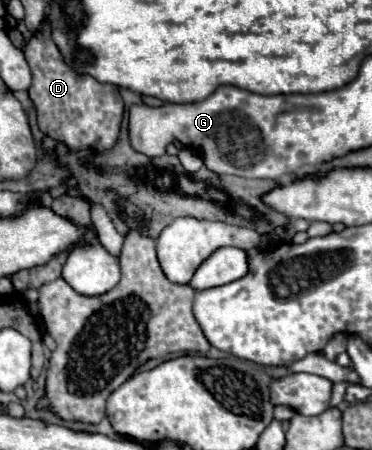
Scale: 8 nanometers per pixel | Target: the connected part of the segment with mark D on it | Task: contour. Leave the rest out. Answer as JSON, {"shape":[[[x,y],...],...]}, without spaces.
{"shape":[[[48,24],[28,40],[24,54],[32,70],[32,86],[28,94],[36,106],[40,130],[72,150],[110,148],[118,138],[124,114],[124,102],[118,88],[114,84],[102,84],[88,74],[74,74],[74,70],[62,62],[62,54],[58,54],[58,48],[50,38]]]}

